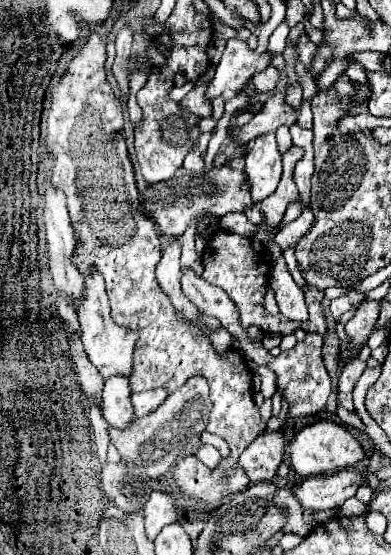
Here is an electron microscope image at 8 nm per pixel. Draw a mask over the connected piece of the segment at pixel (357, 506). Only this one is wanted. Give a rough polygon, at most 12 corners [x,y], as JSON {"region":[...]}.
{"region":[[352,497],[339,510],[341,517],[362,515],[367,503]]}

